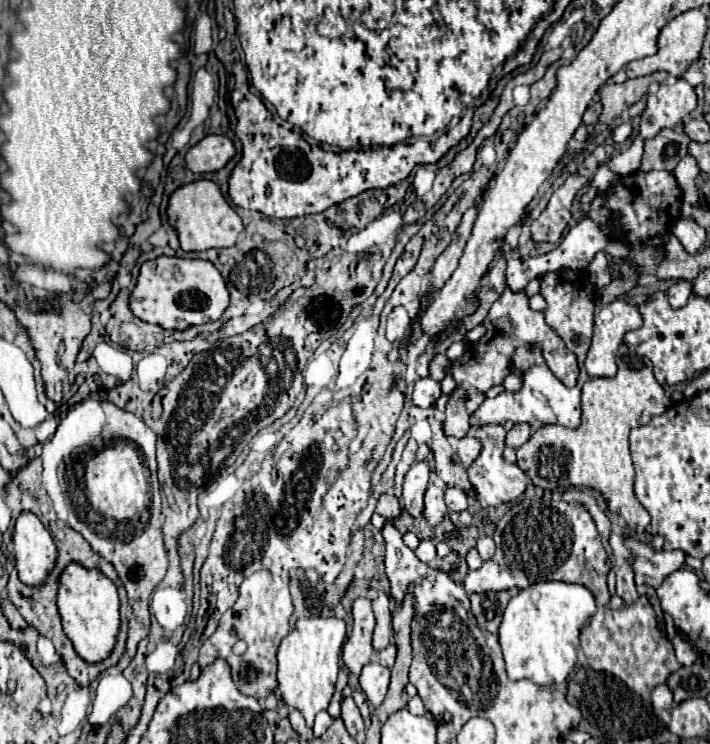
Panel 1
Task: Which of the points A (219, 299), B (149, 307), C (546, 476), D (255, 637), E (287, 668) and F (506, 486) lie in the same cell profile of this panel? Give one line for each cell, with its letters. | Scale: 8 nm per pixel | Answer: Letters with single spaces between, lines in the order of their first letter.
A B
C
D
E
F

